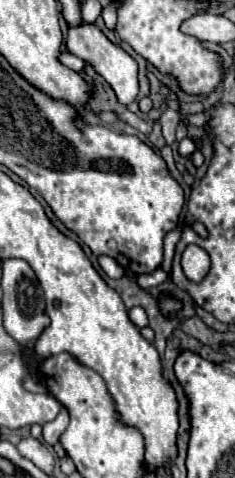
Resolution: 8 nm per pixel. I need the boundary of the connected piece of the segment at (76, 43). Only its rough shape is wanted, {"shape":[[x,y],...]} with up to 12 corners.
{"shape":[[97,26],[69,30],[75,54],[115,90],[137,98],[137,62]]}

